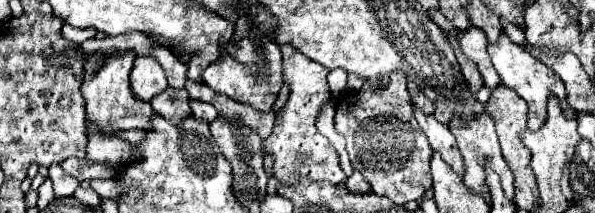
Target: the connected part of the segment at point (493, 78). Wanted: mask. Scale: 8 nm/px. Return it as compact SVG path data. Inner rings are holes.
M470 26L466 30L458 30L456 32L456 42L460 44L464 56L478 66L478 70L484 78L484 84L490 86L490 88L496 88L500 84L500 78L494 72L494 66L490 64L490 56L486 52L488 40L486 40L484 32L478 30L476 26Z

